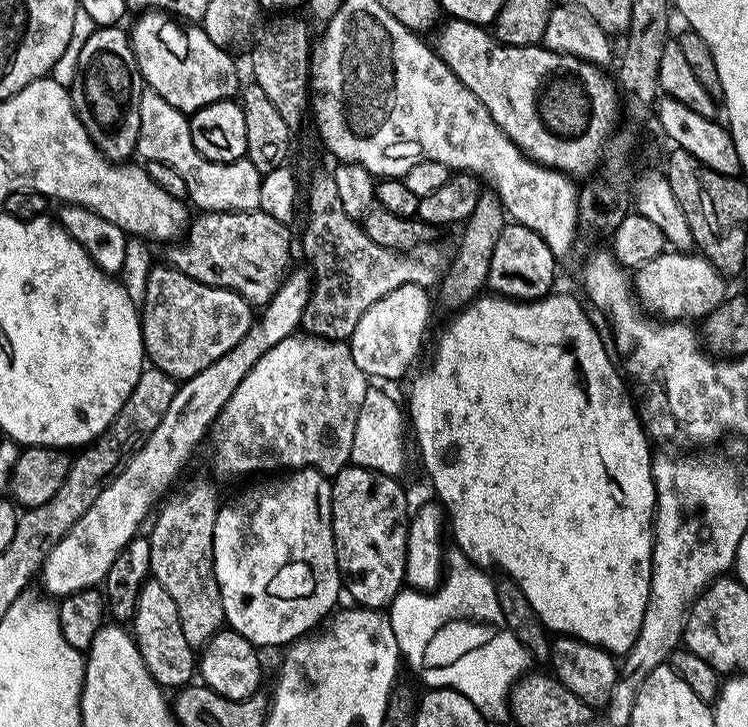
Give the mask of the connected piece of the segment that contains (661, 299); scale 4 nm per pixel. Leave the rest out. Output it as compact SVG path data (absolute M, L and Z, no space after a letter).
M666 250L634 272L636 299L649 313L668 322L696 322L709 316L726 298L724 284L725 276L708 258L691 251Z

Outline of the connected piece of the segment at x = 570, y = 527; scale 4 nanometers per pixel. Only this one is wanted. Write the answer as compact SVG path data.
M558 292L541 296L539 300L522 301L481 294L460 309L437 338L432 365L422 369L416 377L411 377L406 412L409 417L412 415L410 428L416 431L416 440L420 443L420 460L436 491L435 499L446 513L447 527L452 527L455 547L477 566L500 564L504 571L501 573L522 586L522 594L530 598L530 606L534 606L545 628L556 634L577 636L579 640L596 644L607 652L623 654L634 646L638 630L642 630L646 602L652 592L652 541L656 514L656 487L652 477L654 452L648 449L650 437L640 423L638 408L626 387L625 377L618 371L617 365L616 368L612 365L599 330L584 313L585 305L580 305L564 292Z

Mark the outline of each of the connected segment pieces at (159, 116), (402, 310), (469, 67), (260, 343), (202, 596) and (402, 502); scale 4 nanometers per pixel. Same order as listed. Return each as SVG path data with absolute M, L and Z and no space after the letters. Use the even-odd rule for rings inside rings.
M146 90L140 96L136 152L141 156L141 161L157 160L166 162L166 166L174 166L188 187L187 199L193 205L204 204L204 212L254 212L259 209L261 172L246 158L235 160L232 164L219 164L198 154L190 138L188 116L170 106L162 94L151 90Z
M413 284L398 286L398 290L390 290L390 294L374 302L374 306L370 306L370 310L358 318L358 326L354 326L350 341L358 370L362 370L369 378L377 376L380 380L400 380L404 375L407 377L408 367L415 362L424 344L424 331L428 328L428 315L432 308L434 312L429 289Z
M455 18L445 19L435 36L436 55L448 63L452 73L481 100L486 110L490 110L490 118L498 122L500 129L524 151L525 156L573 178L588 178L597 171L602 159L600 116L614 115L616 107L619 109L622 104L621 97L616 97L618 88L613 77L608 77L603 67L551 52L543 46L519 48L501 44L487 27Z
M305 267L296 268L291 269L284 281L279 283L278 290L263 307L261 316L259 313L253 321L241 342L218 358L218 361L212 362L177 387L174 398L170 398L170 407L166 414L162 414L162 422L154 426L154 434L145 438L140 449L124 465L124 471L119 472L106 485L102 494L94 498L90 510L86 510L86 514L82 514L82 518L78 518L78 522L74 522L67 534L48 551L40 567L38 580L44 583L43 591L49 597L63 598L78 590L97 587L103 581L114 558L118 558L122 549L138 535L141 531L140 523L149 519L154 505L169 491L168 486L183 470L192 451L199 446L208 430L213 429L224 403L230 394L234 394L238 383L242 382L242 378L266 351L301 327L309 294L312 292L312 278Z
M196 480L192 488L171 496L159 505L156 521L155 516L151 521L152 532L148 536L151 579L166 586L170 598L174 598L174 606L178 606L186 642L190 642L193 650L200 650L226 624L218 578L214 574L214 522L220 504L215 490L204 480Z
M349 466L331 477L332 493L332 537L336 561L340 567L340 578L345 593L353 596L355 603L362 608L384 610L405 587L407 536L410 521L408 496L404 493L401 481L394 476L375 472L374 469Z

